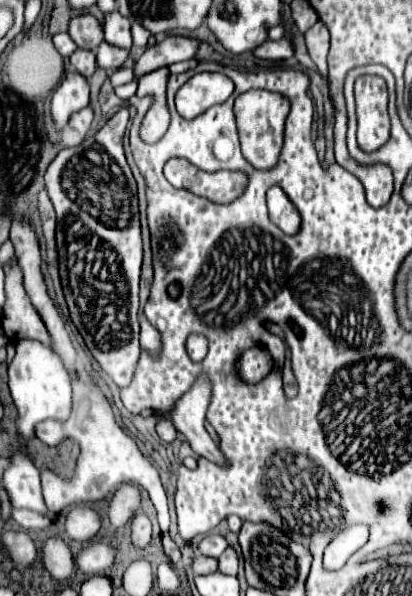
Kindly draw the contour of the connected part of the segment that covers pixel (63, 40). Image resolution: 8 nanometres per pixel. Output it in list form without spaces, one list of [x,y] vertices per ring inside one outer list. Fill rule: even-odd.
[[[56,34],[54,36],[54,44],[56,44],[56,50],[62,56],[72,56],[72,52],[76,52],[76,48],[78,48],[68,34]]]

